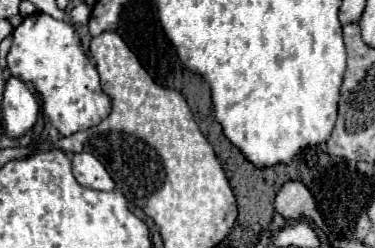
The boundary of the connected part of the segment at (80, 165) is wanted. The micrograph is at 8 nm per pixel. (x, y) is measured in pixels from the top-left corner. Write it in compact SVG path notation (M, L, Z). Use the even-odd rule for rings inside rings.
M74 154L72 172L80 186L92 190L112 190L114 182L104 170L104 166L92 154Z

